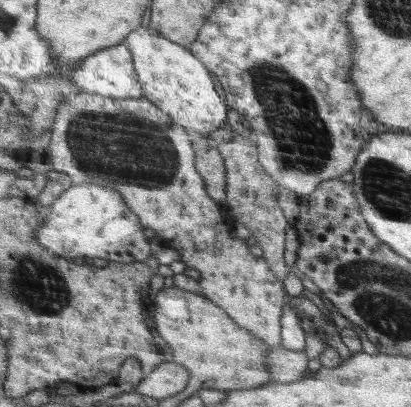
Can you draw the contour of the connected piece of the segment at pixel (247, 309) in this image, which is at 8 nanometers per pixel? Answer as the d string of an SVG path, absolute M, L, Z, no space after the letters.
M86 92L76 94L76 97L68 97L59 109L59 119L56 120L56 125L53 128L53 142L51 143L50 157L52 159L53 168L56 171L68 173L76 184L92 183L94 185L102 185L104 187L113 187L122 193L127 204L139 214L146 228L155 229L157 236L161 237L165 246L171 247L182 254L181 261L192 267L200 273L199 286L201 294L207 297L210 301L215 302L220 306L238 325L244 329L250 330L256 337L264 340L268 347L282 345L282 315L284 304L284 284L272 273L270 265L264 261L261 256L252 257L248 243L245 239L234 239L232 233L232 225L226 221L226 215L220 211L220 207L214 203L214 199L204 191L204 179L196 171L196 149L192 147L192 139L186 131L186 127L176 123L174 118L164 111L155 102L150 101L146 96L141 98L128 98L127 100L120 98L111 98Z

